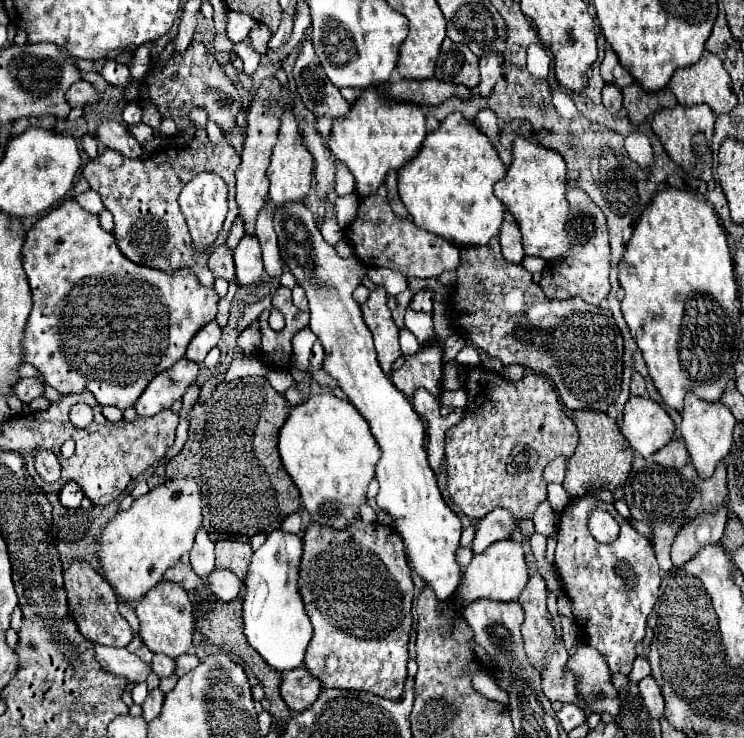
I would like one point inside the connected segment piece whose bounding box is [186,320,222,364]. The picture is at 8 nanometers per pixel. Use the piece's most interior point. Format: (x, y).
(207, 338)

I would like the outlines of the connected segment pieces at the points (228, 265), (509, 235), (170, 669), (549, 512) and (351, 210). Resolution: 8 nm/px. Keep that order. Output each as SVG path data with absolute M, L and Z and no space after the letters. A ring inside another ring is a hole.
M222 244L218 246L210 258L208 258L208 268L212 270L214 278L224 278L224 280L232 280L234 278L234 260L232 260L232 250Z
M510 212L504 214L504 222L502 222L502 230L500 230L500 246L502 246L502 254L508 262L520 264L524 258L524 250L522 250L522 240L520 240L520 228L514 222L514 216Z
M154 654L150 666L152 666L152 672L158 674L160 678L174 674L174 660L168 658L166 654Z
M542 502L542 504L536 508L532 522L534 522L536 532L540 532L540 534L544 534L544 536L552 536L552 534L558 530L556 514L554 514L554 510L550 508L548 502Z
M346 194L346 196L338 196L334 204L336 204L336 220L338 220L340 228L346 228L356 216L358 198L356 198L356 194Z

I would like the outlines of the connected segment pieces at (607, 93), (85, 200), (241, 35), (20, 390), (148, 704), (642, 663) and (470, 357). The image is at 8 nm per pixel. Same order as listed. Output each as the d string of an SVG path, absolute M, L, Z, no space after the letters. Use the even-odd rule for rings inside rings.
M606 84L602 90L602 104L606 106L610 114L620 114L622 112L622 92L616 86Z
M88 190L88 192L80 194L76 200L78 200L78 202L80 202L80 206L82 206L84 210L88 210L88 212L98 214L98 212L102 212L102 210L104 210L104 204L102 204L100 194L98 194L98 192L94 192L94 190Z
M228 10L228 38L230 42L234 42L234 44L242 42L248 36L248 32L252 30L252 24L254 24L254 20L248 14Z
M20 378L14 392L24 404L30 404L34 398L44 394L44 384L40 380L36 380L36 378Z
M160 688L150 690L150 694L148 694L146 702L142 704L142 708L144 708L144 714L142 714L142 716L144 716L144 720L146 720L146 722L152 722L152 720L160 714L162 702L164 702L164 692L162 692Z
M644 656L644 658L636 658L636 660L634 660L634 666L632 666L630 674L628 674L628 678L630 678L632 682L640 682L640 680L646 678L646 676L650 676L650 664L648 664L646 656Z
M464 346L464 348L458 352L456 360L458 360L462 366L478 366L478 364L480 364L480 356L478 356L476 348L472 348L472 346Z

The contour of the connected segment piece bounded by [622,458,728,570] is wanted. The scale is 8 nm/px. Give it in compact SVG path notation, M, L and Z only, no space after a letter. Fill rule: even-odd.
M634 458L632 470L630 470L622 490L624 490L624 502L628 504L632 518L646 522L652 530L652 544L654 544L654 552L656 552L660 568L670 570L672 568L670 546L672 546L678 530L682 530L682 526L686 526L686 522L694 520L698 514L718 510L718 506L722 506L722 502L726 500L726 494L728 494L726 466L724 466L724 462L720 462L712 478L700 480L692 464L686 464L684 468L676 470L676 468L658 466L654 462L648 462L648 466L646 466L644 458Z

